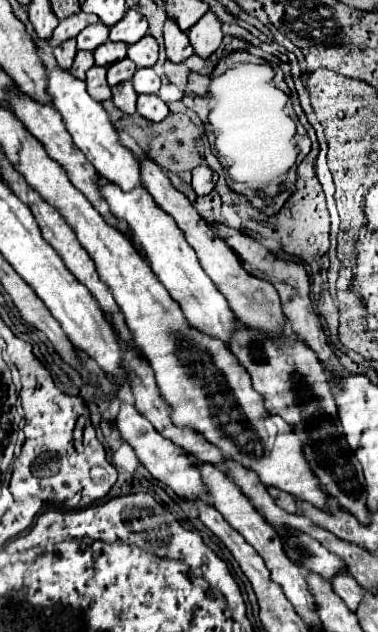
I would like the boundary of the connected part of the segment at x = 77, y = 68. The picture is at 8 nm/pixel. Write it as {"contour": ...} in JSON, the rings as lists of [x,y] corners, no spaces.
{"contour":[[[80,50],[80,52],[76,54],[76,60],[74,60],[74,64],[72,64],[70,72],[72,72],[72,74],[76,74],[76,78],[84,80],[86,72],[88,72],[92,66],[94,66],[94,58],[92,58],[92,52]]]}

